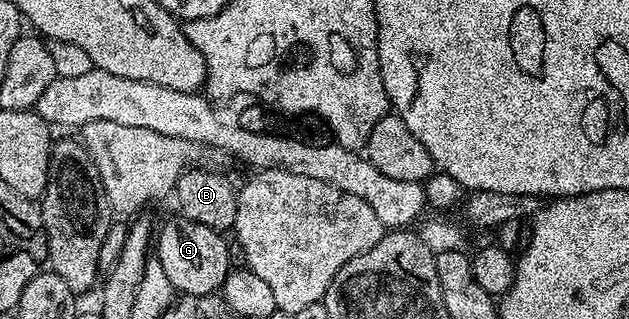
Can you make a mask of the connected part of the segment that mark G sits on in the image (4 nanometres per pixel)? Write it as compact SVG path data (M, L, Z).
M175 217L164 228L159 228L158 238L154 243L155 258L160 260L168 282L177 292L186 295L211 295L219 292L230 272L228 254L226 253L226 238L221 232L210 229L206 225L198 225L183 217Z

